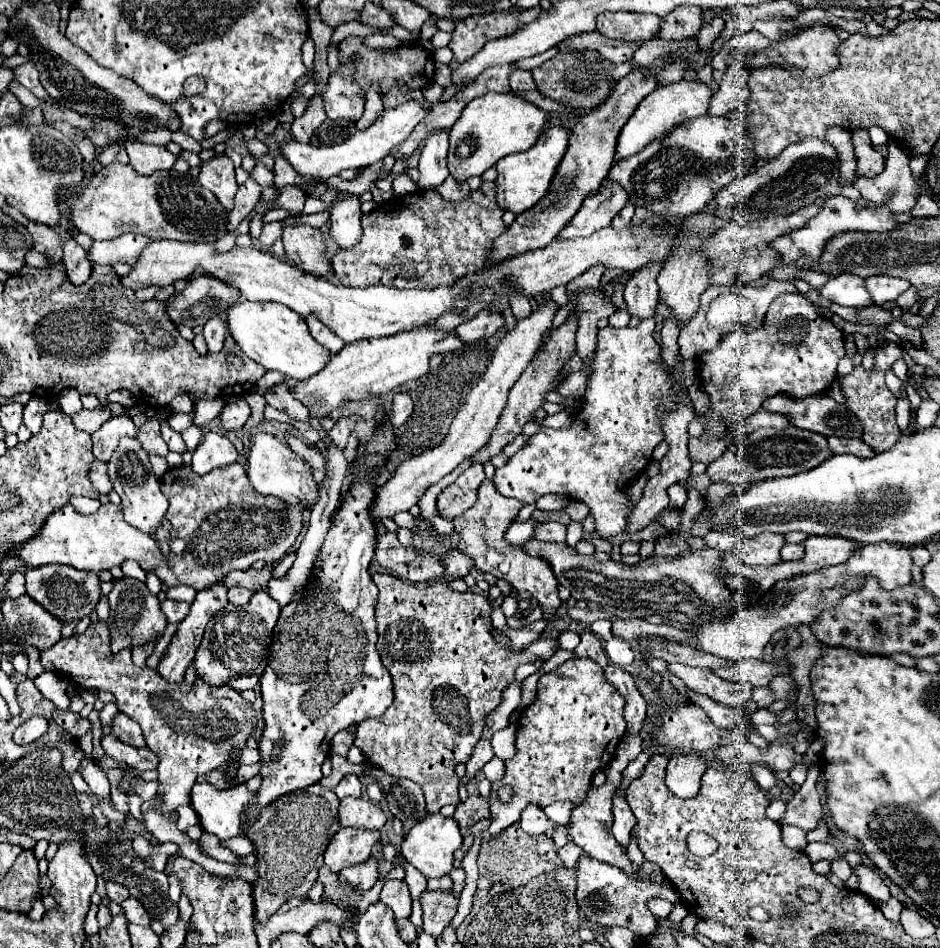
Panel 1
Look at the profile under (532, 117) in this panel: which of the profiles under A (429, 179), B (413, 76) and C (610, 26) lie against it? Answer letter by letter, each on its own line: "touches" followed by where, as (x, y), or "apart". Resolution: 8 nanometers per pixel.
A: touches (447, 152)
B: apart
C: apart

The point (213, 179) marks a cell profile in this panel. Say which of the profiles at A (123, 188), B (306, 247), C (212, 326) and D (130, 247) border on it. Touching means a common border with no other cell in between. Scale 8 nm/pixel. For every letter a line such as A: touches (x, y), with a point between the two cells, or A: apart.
A: touches (214, 195)
B: apart
C: apart
D: apart

